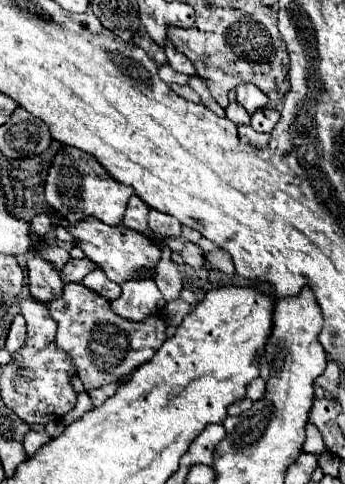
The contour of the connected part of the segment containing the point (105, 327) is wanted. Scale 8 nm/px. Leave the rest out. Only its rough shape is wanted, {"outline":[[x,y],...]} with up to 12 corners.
{"outline":[[81,283],[47,307],[87,393],[121,381],[167,339]]}

